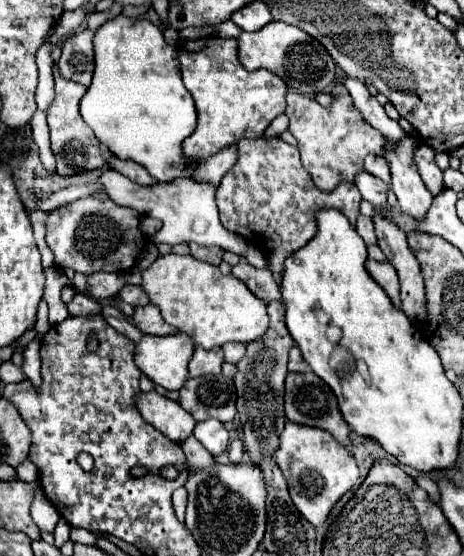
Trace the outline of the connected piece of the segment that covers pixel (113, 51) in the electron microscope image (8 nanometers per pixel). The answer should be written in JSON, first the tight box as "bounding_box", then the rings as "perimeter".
{"bounding_box":[81,16,197,184],"perimeter":[[[117,16],[97,30],[95,74],[91,86],[81,98],[81,116],[109,152],[113,152],[121,160],[133,160],[141,164],[157,182],[169,184],[177,178],[191,178],[195,174],[195,168],[187,168],[189,158],[183,158],[181,144],[195,132],[197,110],[189,90],[181,82],[177,50],[165,44],[163,30],[149,20]]]}

